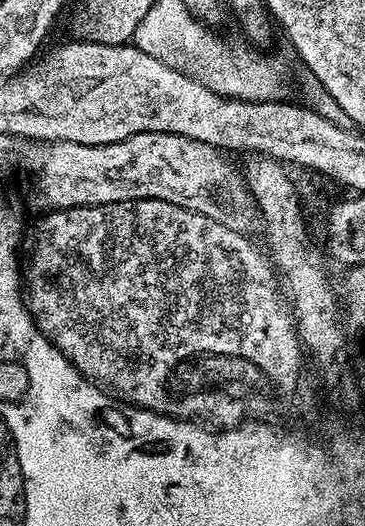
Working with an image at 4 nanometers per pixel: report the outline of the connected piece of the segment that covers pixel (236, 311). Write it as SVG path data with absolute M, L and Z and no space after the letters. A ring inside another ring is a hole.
M129 199L123 203L105 203L99 207L64 207L61 209L51 210L38 223L38 228L34 231L34 248L30 251L30 260L27 261L26 267L24 266L24 298L27 307L30 308L30 315L34 319L34 324L42 330L42 334L54 344L54 348L59 351L65 358L69 359L87 379L93 381L95 384L101 385L107 392L113 393L118 396L120 393L120 383L130 383L134 385L134 389L126 389L124 387L124 393L126 393L126 398L134 397L135 407L143 407L146 411L155 411L158 407L164 407L164 379L166 379L166 373L168 373L168 367L176 361L176 359L182 359L184 355L192 353L192 351L222 351L222 353L236 353L236 355L246 355L246 357L252 357L254 361L258 361L274 379L286 382L287 384L293 384L294 380L297 378L298 374L298 348L297 344L299 342L298 333L295 330L295 322L292 320L291 314L287 311L287 308L282 308L282 301L278 297L278 285L274 281L276 278L275 268L272 266L271 261L263 252L258 252L256 248L253 247L249 242L251 241L247 236L242 235L239 231L233 231L228 229L228 225L220 225L220 221L212 221L208 217L204 217L200 213L192 213L188 209L184 209L180 205L172 205L168 201L160 201L159 199ZM140 341L146 341L148 347L144 351L144 357L140 357L142 361L134 361L134 343L140 343ZM122 363L128 363L128 373L124 371L124 381L122 381Z

